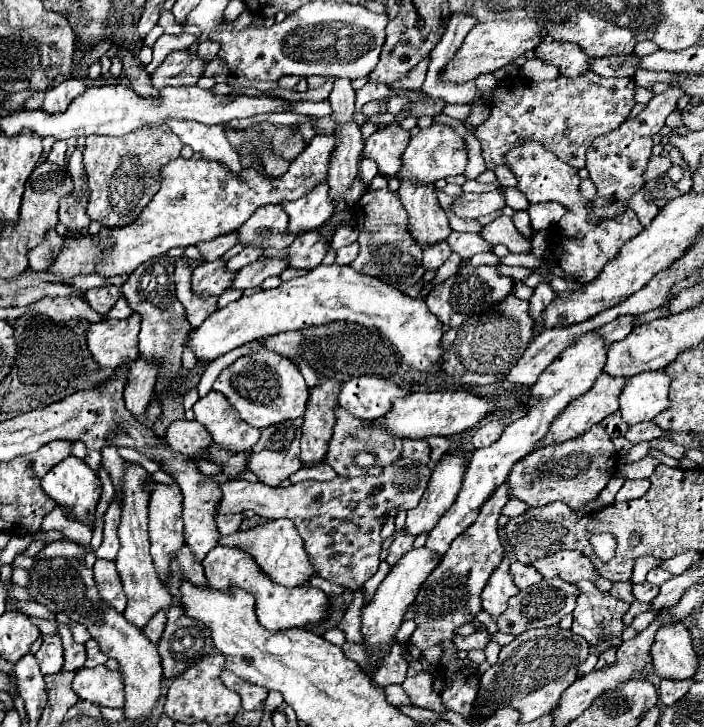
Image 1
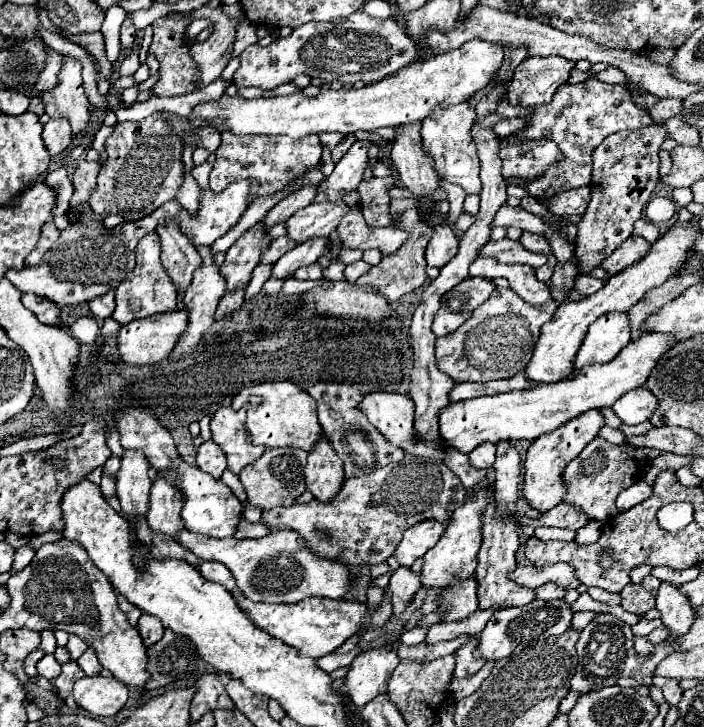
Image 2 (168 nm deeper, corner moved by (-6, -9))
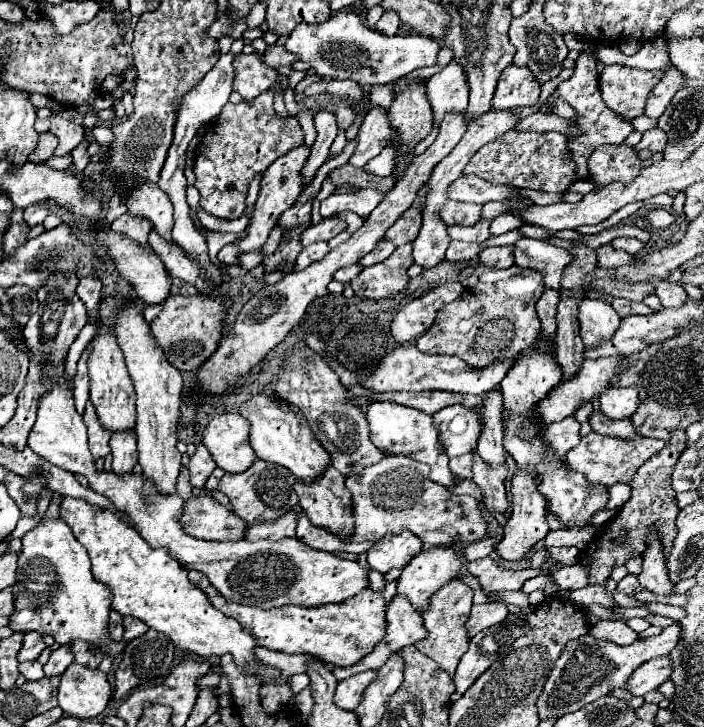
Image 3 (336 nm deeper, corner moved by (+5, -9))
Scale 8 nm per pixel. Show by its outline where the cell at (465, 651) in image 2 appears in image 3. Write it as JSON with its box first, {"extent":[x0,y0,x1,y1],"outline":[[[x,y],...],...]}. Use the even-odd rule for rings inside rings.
{"extent":[415,577,473,675],"outline":[[[457,577],[457,579],[451,579],[445,587],[441,587],[441,591],[437,591],[437,595],[431,597],[431,607],[423,613],[423,621],[425,621],[425,629],[429,631],[429,637],[425,641],[417,643],[415,647],[421,653],[425,653],[427,657],[431,657],[449,675],[455,675],[455,667],[457,667],[461,655],[469,647],[465,621],[467,621],[467,615],[473,605],[471,599],[473,599],[473,591]]]}

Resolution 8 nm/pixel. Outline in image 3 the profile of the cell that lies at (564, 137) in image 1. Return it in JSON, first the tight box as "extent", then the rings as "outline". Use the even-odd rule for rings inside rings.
{"extent":[549,53,633,179],"outline":[[[579,53],[577,61],[575,61],[575,71],[573,75],[567,79],[567,81],[561,81],[561,85],[555,89],[555,93],[549,97],[549,105],[553,105],[553,101],[557,97],[563,97],[577,113],[579,113],[579,119],[573,119],[581,129],[583,129],[583,135],[579,137],[571,137],[569,139],[569,149],[571,149],[571,157],[573,161],[577,163],[577,175],[579,179],[587,179],[587,161],[589,161],[589,155],[591,151],[595,151],[597,147],[601,145],[615,145],[615,143],[623,143],[625,137],[633,131],[633,125],[627,123],[623,117],[615,115],[615,111],[611,111],[605,101],[601,99],[601,91],[599,91],[599,73],[595,69],[595,59],[593,55],[585,55],[585,53]]]}

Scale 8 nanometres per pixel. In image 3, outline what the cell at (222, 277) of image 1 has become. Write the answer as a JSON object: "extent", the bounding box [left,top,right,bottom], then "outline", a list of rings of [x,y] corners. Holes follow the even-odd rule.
{"extent":[235,145,311,253],"outline":[[[307,145],[295,147],[293,151],[289,151],[289,153],[283,155],[281,159],[273,161],[271,167],[263,173],[261,191],[259,191],[259,199],[257,199],[257,203],[255,203],[253,219],[251,219],[251,223],[249,223],[249,227],[247,227],[247,237],[235,241],[235,243],[241,247],[243,253],[247,253],[247,251],[251,251],[251,249],[263,247],[265,241],[267,241],[267,237],[269,237],[269,231],[275,227],[279,215],[281,215],[285,209],[289,209],[289,207],[297,201],[297,197],[301,195],[301,191],[303,191],[303,185],[301,185],[301,167],[305,165],[305,159],[307,159],[309,151],[311,151],[311,147],[307,147]]]}

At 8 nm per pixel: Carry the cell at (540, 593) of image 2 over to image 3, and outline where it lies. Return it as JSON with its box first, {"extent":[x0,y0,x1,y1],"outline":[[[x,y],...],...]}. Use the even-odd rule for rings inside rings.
{"extent":[551,563,589,589],"outline":[[[575,563],[569,567],[561,567],[557,573],[551,575],[555,579],[555,583],[559,585],[559,589],[581,589],[589,585],[589,567],[583,563]]]}

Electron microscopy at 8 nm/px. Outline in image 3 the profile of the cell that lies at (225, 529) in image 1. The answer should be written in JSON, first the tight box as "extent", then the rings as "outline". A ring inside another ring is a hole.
{"extent":[245,511,297,541],"outline":[[[289,511],[285,517],[271,521],[271,523],[257,523],[247,529],[245,539],[249,541],[259,541],[259,539],[285,539],[285,537],[295,537],[295,525],[297,525],[297,513]]]}

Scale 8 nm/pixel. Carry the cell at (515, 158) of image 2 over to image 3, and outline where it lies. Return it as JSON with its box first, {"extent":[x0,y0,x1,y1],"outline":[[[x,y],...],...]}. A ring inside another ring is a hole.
{"extent":[463,131,577,193],"outline":[[[507,131],[495,141],[483,145],[465,165],[463,175],[477,175],[491,183],[507,183],[515,187],[565,193],[577,181],[577,165],[569,155],[569,137],[563,133],[529,133],[529,131]]]}

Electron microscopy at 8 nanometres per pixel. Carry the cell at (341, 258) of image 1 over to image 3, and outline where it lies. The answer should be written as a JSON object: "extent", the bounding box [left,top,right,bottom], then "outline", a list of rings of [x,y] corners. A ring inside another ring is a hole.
{"extent":[333,263,363,283],"outline":[[[355,263],[355,265],[349,265],[349,267],[341,267],[341,269],[333,275],[333,279],[335,279],[335,281],[341,281],[341,283],[349,283],[349,281],[355,279],[361,271],[363,271],[363,267],[361,267],[359,263]]]}

